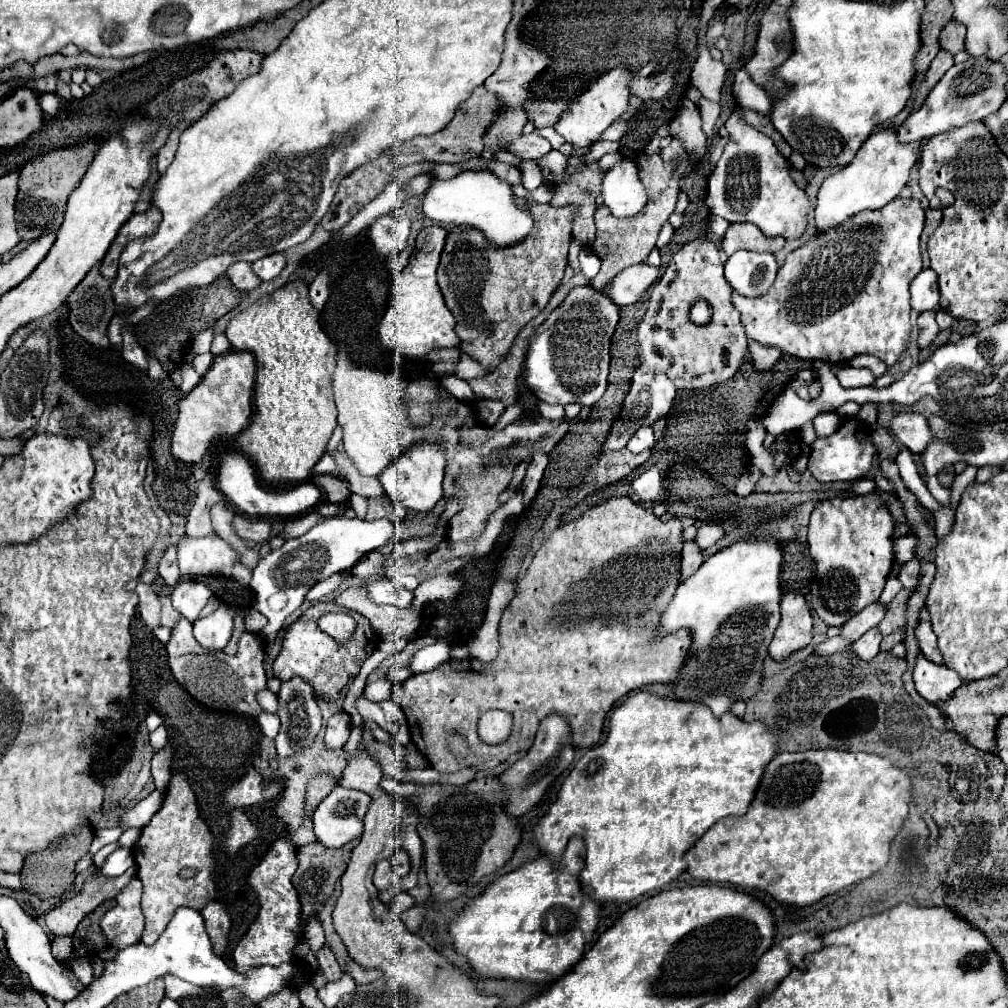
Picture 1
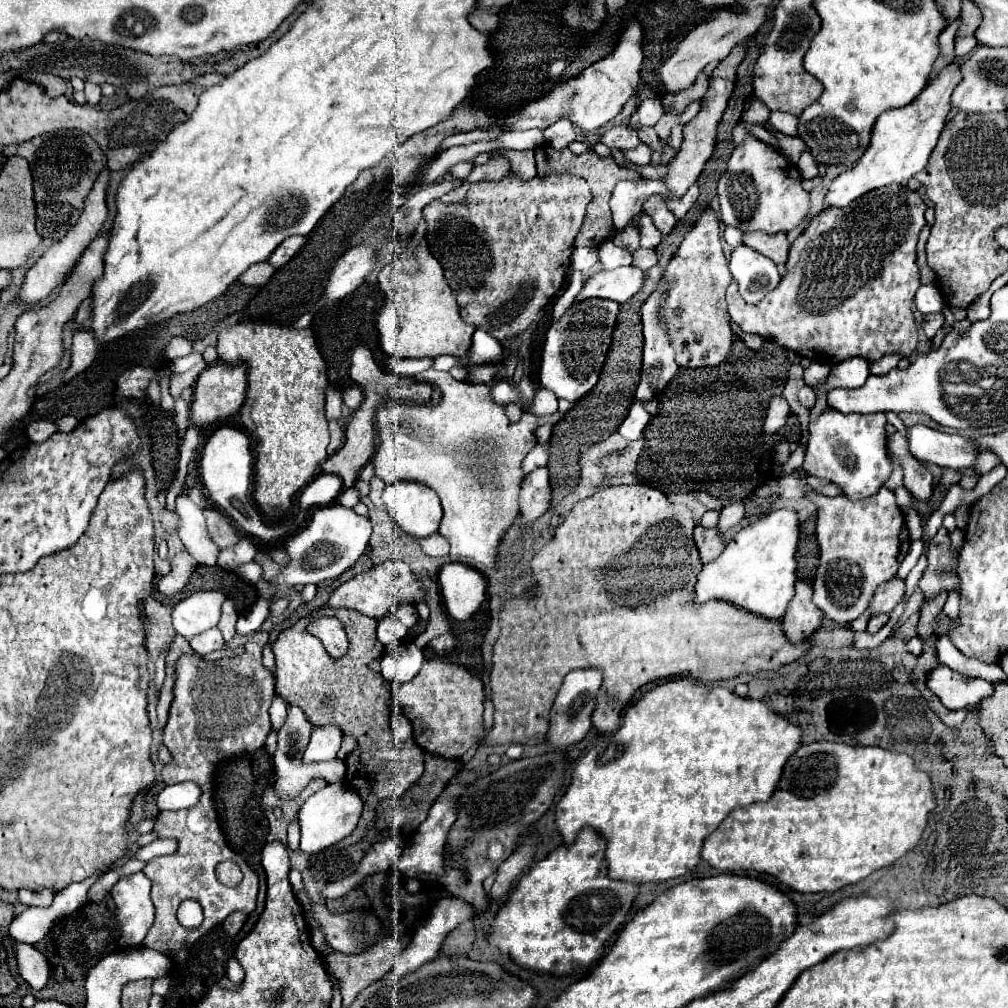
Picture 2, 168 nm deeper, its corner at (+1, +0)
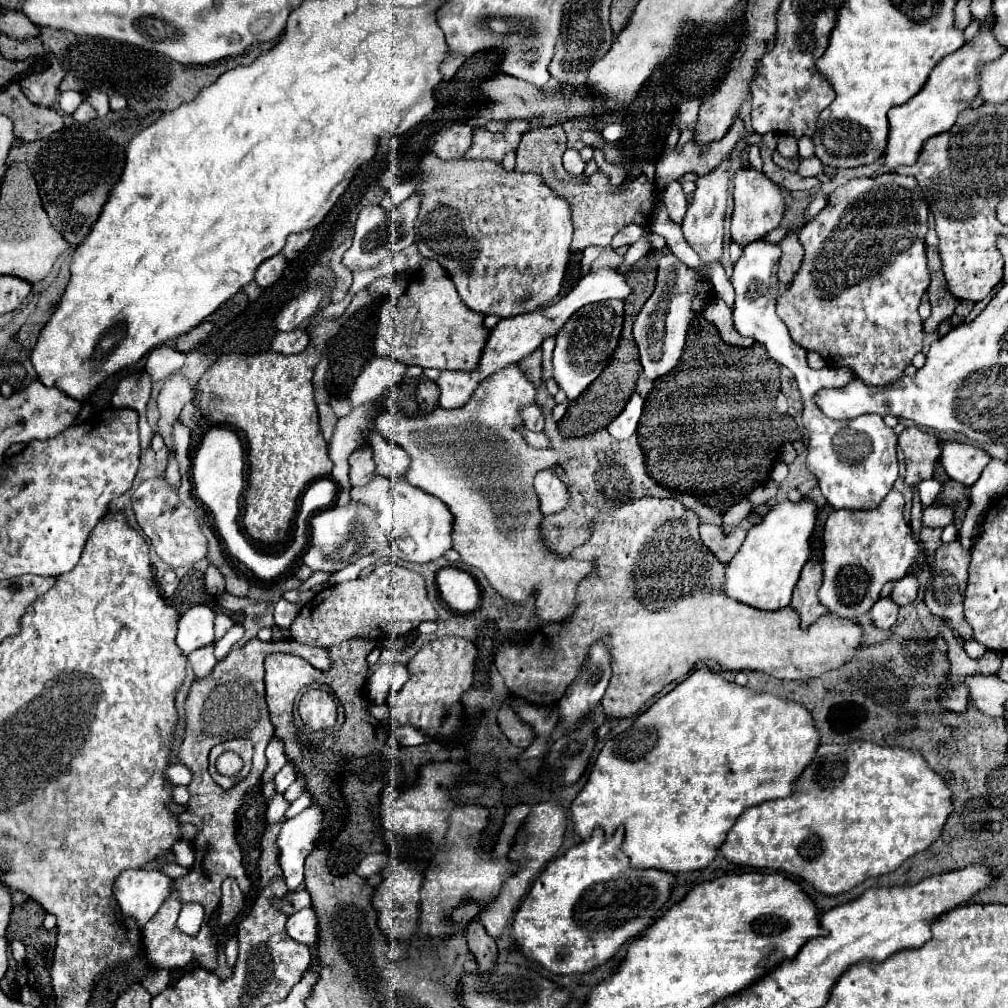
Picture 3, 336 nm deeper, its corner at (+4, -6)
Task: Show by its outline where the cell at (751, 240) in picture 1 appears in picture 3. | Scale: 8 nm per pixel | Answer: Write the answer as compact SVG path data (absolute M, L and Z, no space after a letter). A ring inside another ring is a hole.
M789 233L781 241L781 249L783 249L783 257L781 257L781 267L779 267L779 281L789 285L803 261L803 245L799 243L797 233Z

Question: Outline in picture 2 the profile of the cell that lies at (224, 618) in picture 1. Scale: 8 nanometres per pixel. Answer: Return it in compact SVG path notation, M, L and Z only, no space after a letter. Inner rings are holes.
M212 627L212 629L208 629L208 631L204 631L204 633L196 635L196 637L192 637L192 639L190 639L190 647L192 647L198 655L208 655L208 653L212 653L212 651L222 651L222 649L226 649L226 641L224 641L220 629L218 629L218 627Z

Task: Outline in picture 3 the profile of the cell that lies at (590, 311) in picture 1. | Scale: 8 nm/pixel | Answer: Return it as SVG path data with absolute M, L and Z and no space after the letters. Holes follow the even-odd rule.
M613 299L605 303L593 303L589 307L581 307L565 327L555 337L553 351L553 379L567 393L567 399L577 399L603 371L611 353L617 347L619 335L623 329L623 301Z

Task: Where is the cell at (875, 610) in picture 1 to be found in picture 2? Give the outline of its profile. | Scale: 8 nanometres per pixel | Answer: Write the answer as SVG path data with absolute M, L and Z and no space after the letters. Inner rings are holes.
M898 577L880 585L880 589L876 589L876 593L870 601L870 615L876 617L880 613L890 613L898 605L902 595L904 595L904 581Z

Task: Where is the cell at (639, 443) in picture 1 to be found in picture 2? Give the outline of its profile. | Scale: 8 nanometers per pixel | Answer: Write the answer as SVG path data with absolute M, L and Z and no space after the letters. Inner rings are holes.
M634 403L632 409L630 409L630 413L628 413L628 417L626 417L624 423L618 427L618 433L620 433L624 439L628 439L628 441L630 441L630 439L636 441L636 439L642 437L642 433L644 433L644 429L646 429L648 421L650 421L650 415L646 413L644 405L642 405L642 403Z

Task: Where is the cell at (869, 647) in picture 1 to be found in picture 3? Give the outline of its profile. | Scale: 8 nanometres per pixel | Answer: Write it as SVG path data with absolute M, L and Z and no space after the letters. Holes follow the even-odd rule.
M881 597L871 607L869 615L871 615L875 627L879 627L879 629L891 629L895 625L895 621L897 621L897 611L899 611L899 607L897 607L897 603L891 597Z

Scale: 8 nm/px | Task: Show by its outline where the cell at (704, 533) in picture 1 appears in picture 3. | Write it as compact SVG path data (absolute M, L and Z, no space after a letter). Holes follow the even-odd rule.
M769 481L769 485L761 485L761 487L757 487L757 491L749 493L747 497L753 501L753 507L757 507L757 505L763 505L763 503L771 501L771 499L775 497L777 489L779 489L779 485L777 485L775 481Z

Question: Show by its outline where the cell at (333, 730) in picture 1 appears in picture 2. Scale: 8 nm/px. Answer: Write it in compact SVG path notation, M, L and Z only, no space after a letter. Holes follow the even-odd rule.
M324 725L324 727L316 727L312 731L308 749L304 751L304 761L312 763L312 761L332 761L336 759L336 753L340 751L340 743L342 743L342 731L336 725Z

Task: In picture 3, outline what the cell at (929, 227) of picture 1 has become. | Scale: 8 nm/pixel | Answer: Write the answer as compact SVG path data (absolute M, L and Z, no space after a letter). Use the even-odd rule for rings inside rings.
M927 247L927 259L929 259L929 271L931 271L931 285L927 289L927 297L931 303L931 315L923 321L925 333L937 331L939 323L955 313L957 299L949 293L943 271L941 271L941 259L935 247Z

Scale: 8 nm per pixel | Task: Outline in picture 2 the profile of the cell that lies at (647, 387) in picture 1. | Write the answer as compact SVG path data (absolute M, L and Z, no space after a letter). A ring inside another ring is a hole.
M660 283L660 287L652 293L652 297L648 297L648 301L642 305L642 331L644 331L644 361L642 361L642 371L640 371L640 383L636 389L636 397L634 401L638 403L646 403L652 401L656 395L660 395L664 391L664 387L672 381L672 377L678 373L678 365L674 361L674 353L672 353L672 345L668 345L668 337L666 337L666 329L662 325L658 325L658 311L660 311L660 297L664 293L666 285Z

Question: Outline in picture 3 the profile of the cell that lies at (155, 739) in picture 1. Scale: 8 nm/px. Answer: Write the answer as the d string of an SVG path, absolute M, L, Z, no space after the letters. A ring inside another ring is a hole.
M175 763L167 769L167 779L173 783L173 785L189 785L191 783L191 771L181 765L181 763Z

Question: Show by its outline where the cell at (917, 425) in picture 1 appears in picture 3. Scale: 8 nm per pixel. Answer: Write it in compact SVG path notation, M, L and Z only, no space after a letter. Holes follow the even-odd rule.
M945 441L945 443L941 443L941 449L943 449L943 453L941 453L939 461L945 467L947 475L969 487L979 479L981 471L991 461L991 457L983 449L969 445L969 443Z

